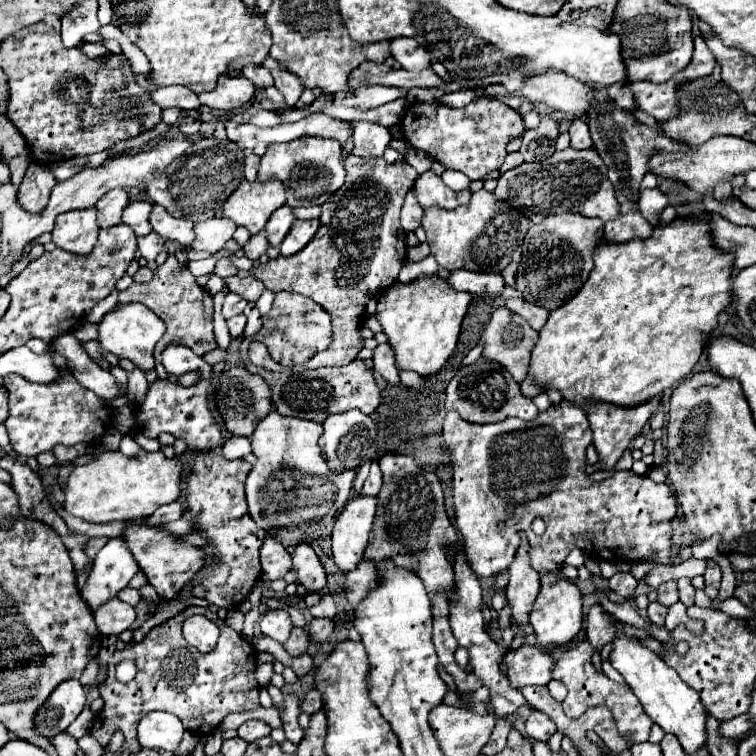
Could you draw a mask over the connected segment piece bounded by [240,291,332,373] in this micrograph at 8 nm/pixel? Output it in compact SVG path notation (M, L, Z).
M282 291L282 293L276 293L276 299L274 299L274 305L272 305L270 313L266 313L262 317L262 329L254 337L244 337L242 339L240 357L252 373L258 373L256 367L248 359L248 345L252 341L264 343L268 347L272 359L282 363L282 365L306 363L310 357L314 357L318 351L322 351L330 345L332 323L330 323L330 317L326 315L326 311L322 311L322 307L318 307L318 303L314 303L312 299L306 299L304 295L298 295L298 293Z

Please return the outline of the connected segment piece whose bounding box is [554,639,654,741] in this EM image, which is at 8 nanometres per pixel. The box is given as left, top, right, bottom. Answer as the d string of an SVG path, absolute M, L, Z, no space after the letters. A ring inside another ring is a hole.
M588 639L576 641L570 649L566 649L562 653L562 657L556 663L554 677L568 687L568 697L562 703L564 713L570 719L576 719L588 707L604 705L604 707L608 707L614 713L614 719L618 723L620 733L632 733L630 735L632 741L648 741L648 735L650 735L650 729L652 729L654 723L648 723L648 715L644 713L644 709L638 699L634 699L634 693L632 693L632 689L626 683L610 681L604 673L600 673L600 671L594 669L594 665L592 665L592 653L594 653L594 649L592 649L592 645L590 645Z

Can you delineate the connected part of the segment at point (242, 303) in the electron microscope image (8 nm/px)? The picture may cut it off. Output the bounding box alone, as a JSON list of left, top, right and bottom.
[222,293,246,319]

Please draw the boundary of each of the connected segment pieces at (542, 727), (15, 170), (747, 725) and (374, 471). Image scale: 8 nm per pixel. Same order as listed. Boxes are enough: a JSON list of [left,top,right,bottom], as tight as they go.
[[526,711,556,741],[10,157,31,189],[720,715,752,739],[362,459,382,495]]

